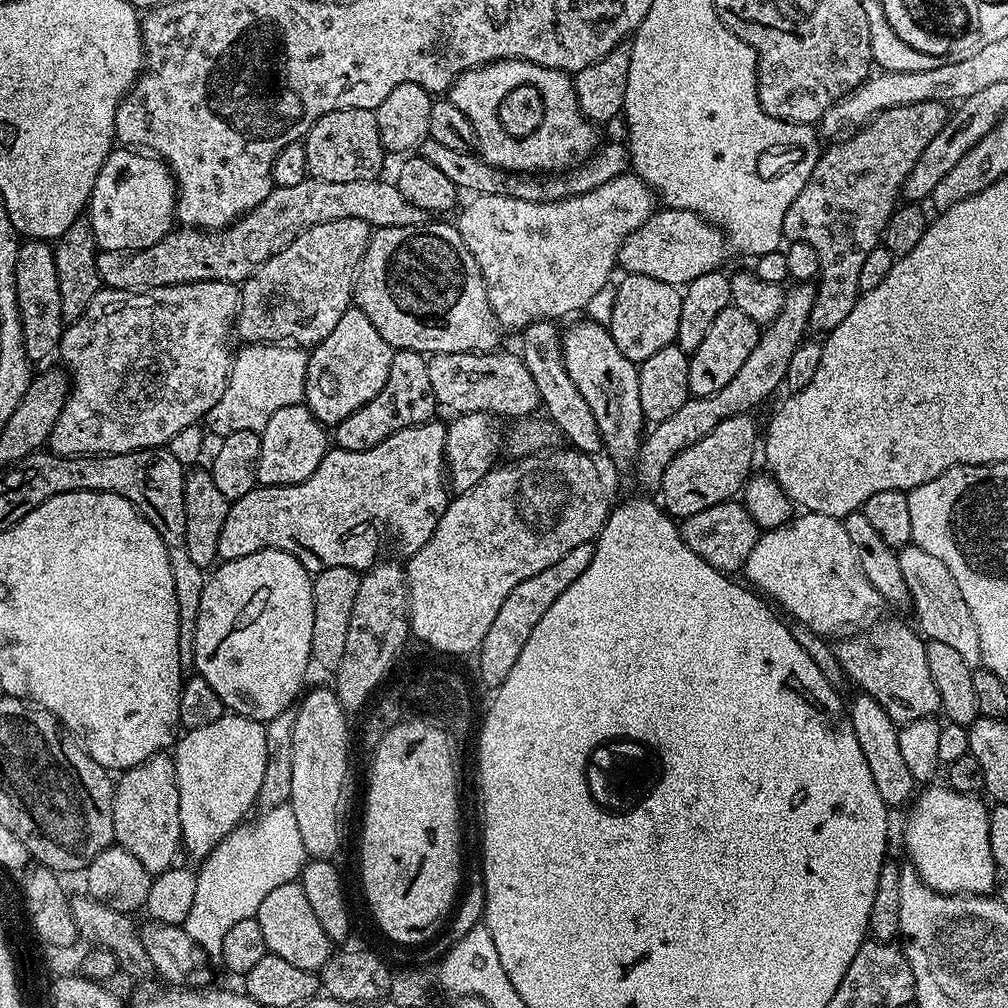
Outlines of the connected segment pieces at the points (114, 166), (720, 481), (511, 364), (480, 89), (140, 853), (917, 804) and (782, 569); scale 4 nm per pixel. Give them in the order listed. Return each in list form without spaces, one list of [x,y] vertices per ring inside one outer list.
[[[128,146],[117,147],[108,155],[106,162],[102,162],[102,170],[98,170],[86,219],[92,225],[96,247],[101,252],[137,252],[146,246],[154,246],[154,242],[174,228],[176,179],[159,156]]]
[[[741,414],[718,422],[706,438],[679,452],[670,466],[666,466],[658,491],[664,495],[662,507],[669,516],[683,518],[698,514],[698,510],[710,510],[710,506],[733,499],[743,489],[753,471],[752,455],[758,452],[758,432],[756,436],[756,424],[752,418]]]
[[[497,350],[494,352],[437,352],[427,357],[428,369],[430,370],[430,387],[434,390],[434,398],[437,405],[441,409],[449,408],[452,414],[459,414],[462,412],[488,412],[494,417],[505,418],[504,416],[512,416],[511,418],[528,418],[533,415],[535,408],[541,407],[540,394],[538,386],[534,384],[534,377],[530,374],[530,370],[526,368],[526,362],[523,355],[512,352],[504,352],[505,350]]]
[[[496,60],[492,64],[466,70],[453,82],[446,96],[454,102],[454,106],[458,106],[458,110],[462,110],[462,114],[466,114],[466,118],[470,118],[478,155],[490,166],[501,168],[504,172],[567,172],[587,160],[598,147],[597,125],[582,114],[576,101],[573,77],[562,70],[538,66],[525,60]]]
[[[157,754],[138,766],[123,769],[119,776],[112,794],[115,843],[134,854],[148,872],[164,872],[177,863],[176,855],[182,852],[175,759]]]
[[[936,786],[925,787],[928,789],[921,791],[907,809],[904,848],[912,859],[911,867],[935,892],[947,896],[989,895],[998,884],[998,869],[994,854],[990,854],[989,805],[984,805],[976,794],[955,792],[947,786],[932,787]]]
[[[804,512],[793,515],[789,523],[761,531],[754,542],[754,550],[750,550],[750,558],[746,558],[742,572],[748,575],[747,583],[753,589],[781,604],[793,621],[804,623],[825,638],[835,637],[845,630],[859,629],[869,619],[867,616],[871,612],[882,607],[878,590],[870,586],[870,578],[866,578],[866,574],[862,574],[862,566],[858,566],[858,554],[854,554],[854,545],[846,534],[843,519],[834,516]]]

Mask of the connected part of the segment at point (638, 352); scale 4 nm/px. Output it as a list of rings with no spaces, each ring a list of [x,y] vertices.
[[[628,274],[623,278],[616,288],[614,314],[608,329],[618,350],[632,363],[639,364],[655,351],[675,341],[682,294],[675,285],[658,282],[645,275]]]

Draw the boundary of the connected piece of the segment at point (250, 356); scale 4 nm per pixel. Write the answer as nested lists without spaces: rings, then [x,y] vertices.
[[[244,344],[232,357],[232,369],[226,382],[226,390],[222,390],[222,398],[212,404],[206,417],[206,428],[209,433],[217,432],[223,438],[238,430],[263,432],[266,422],[274,418],[274,410],[282,410],[285,406],[304,403],[306,390],[306,366],[308,352],[303,347],[290,344]]]

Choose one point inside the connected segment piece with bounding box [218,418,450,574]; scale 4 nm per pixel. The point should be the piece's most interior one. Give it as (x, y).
(339, 516)

